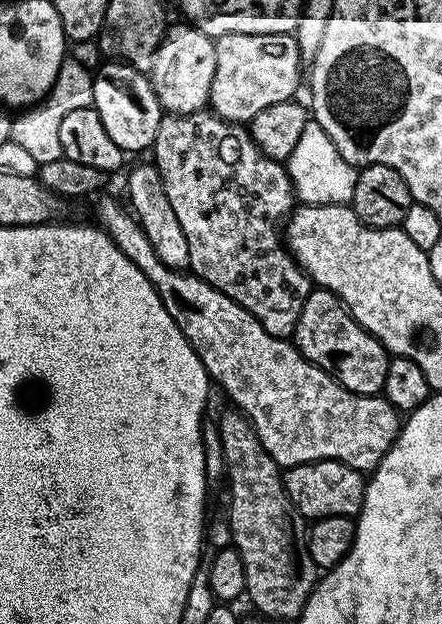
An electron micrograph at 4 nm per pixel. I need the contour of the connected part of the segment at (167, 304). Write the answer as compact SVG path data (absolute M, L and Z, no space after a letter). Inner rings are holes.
M106 194L100 195L96 201L95 212L98 225L141 268L144 276L151 281L159 297L162 310L169 312L181 328L183 335L189 340L193 352L201 360L207 370L208 379L219 386L232 398L234 409L240 410L251 422L251 427L257 432L261 444L265 444L265 452L273 456L273 460L280 466L296 466L306 462L320 462L321 460L337 460L352 466L354 470L364 472L374 471L381 459L391 451L395 437L401 429L401 414L386 398L370 394L355 394L345 389L336 378L326 374L320 366L314 366L288 339L274 338L261 328L261 324L252 314L245 312L241 304L229 300L225 292L217 292L205 280L195 274L181 270L170 270L153 252L153 244L149 244L149 236L143 231L143 225L126 205L123 206L115 198Z

